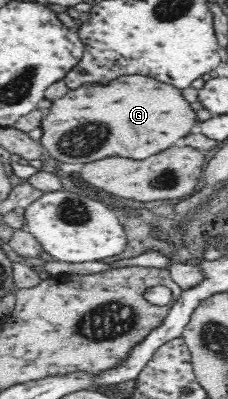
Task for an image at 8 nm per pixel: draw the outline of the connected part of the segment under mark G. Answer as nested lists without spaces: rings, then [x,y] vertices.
[[[134,74],[114,78],[104,85],[87,83],[75,90],[68,90],[65,96],[54,100],[40,124],[40,143],[51,158],[67,164],[85,164],[109,156],[143,160],[173,146],[179,138],[196,131],[198,125],[197,113],[191,109],[191,103],[183,98],[179,89],[161,84],[150,76]]]

